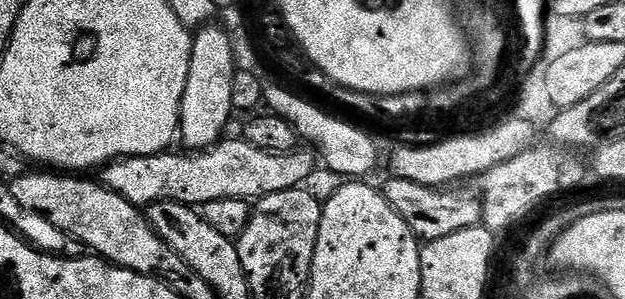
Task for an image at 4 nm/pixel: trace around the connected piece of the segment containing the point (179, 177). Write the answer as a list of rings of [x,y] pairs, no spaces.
[[[222,139],[207,149],[188,155],[173,152],[111,161],[100,170],[99,180],[102,185],[123,195],[123,199],[138,207],[148,207],[156,201],[174,201],[180,205],[200,207],[215,199],[260,199],[275,191],[296,189],[304,186],[315,168],[309,153],[273,153],[253,146],[244,139]]]

